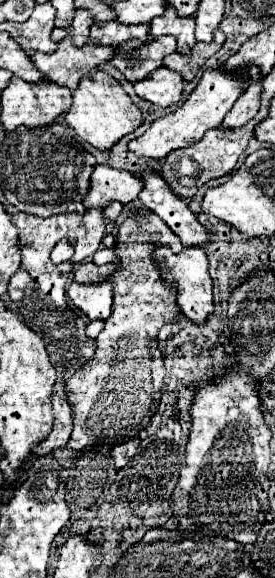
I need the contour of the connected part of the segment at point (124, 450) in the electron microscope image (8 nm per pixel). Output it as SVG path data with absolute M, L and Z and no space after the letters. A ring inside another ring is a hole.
M134 438L134 440L130 440L130 444L126 442L126 444L122 444L122 446L116 446L114 448L114 452L112 452L112 458L114 458L114 468L124 468L126 464L128 464L128 460L130 460L130 454L136 450L136 446L138 446L138 438Z

